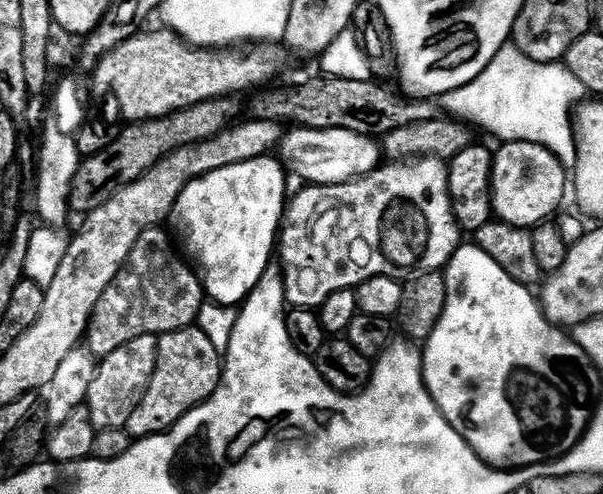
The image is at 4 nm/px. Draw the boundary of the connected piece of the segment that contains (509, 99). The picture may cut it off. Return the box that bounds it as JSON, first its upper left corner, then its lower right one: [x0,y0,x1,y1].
[450,44,586,168]

